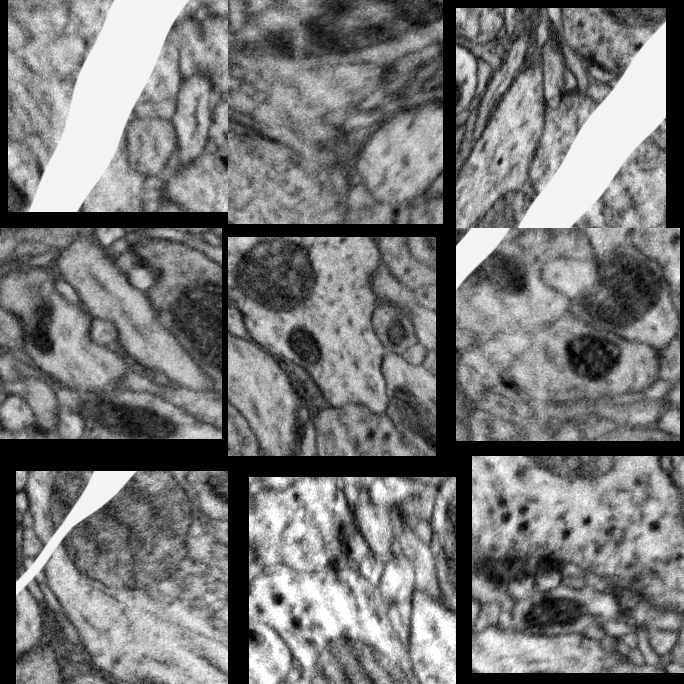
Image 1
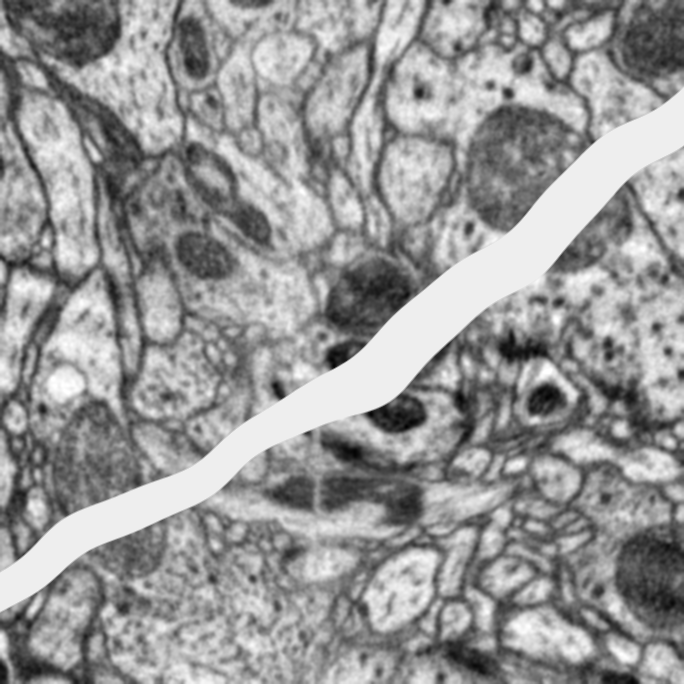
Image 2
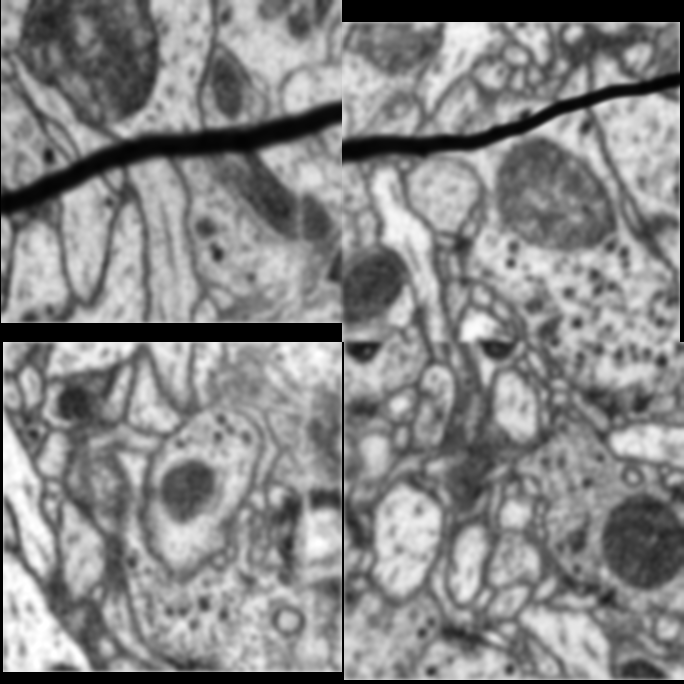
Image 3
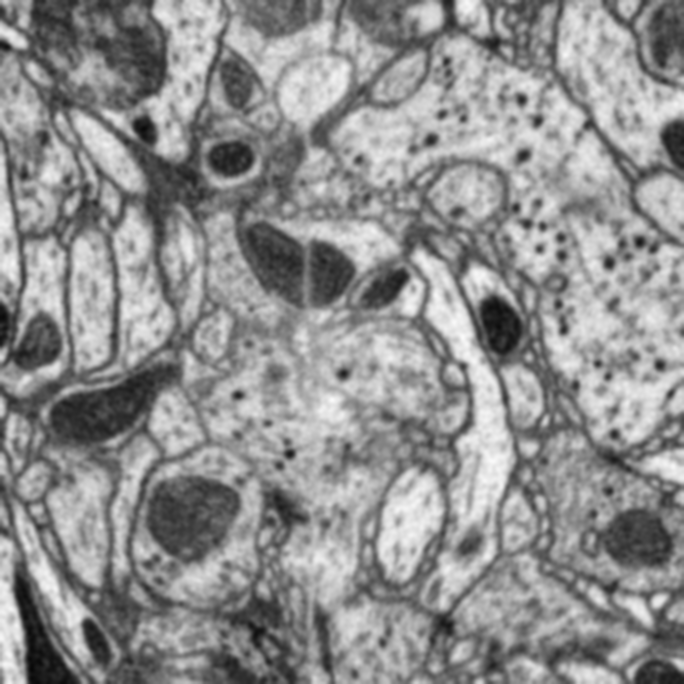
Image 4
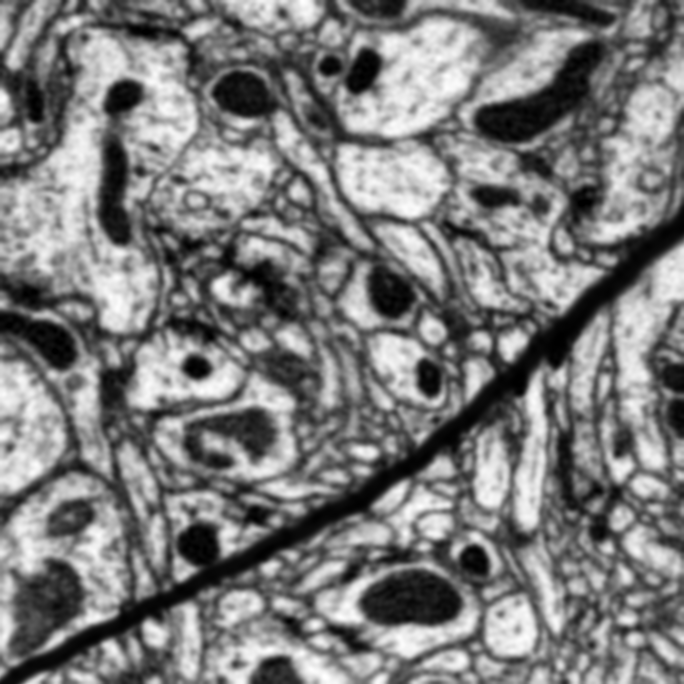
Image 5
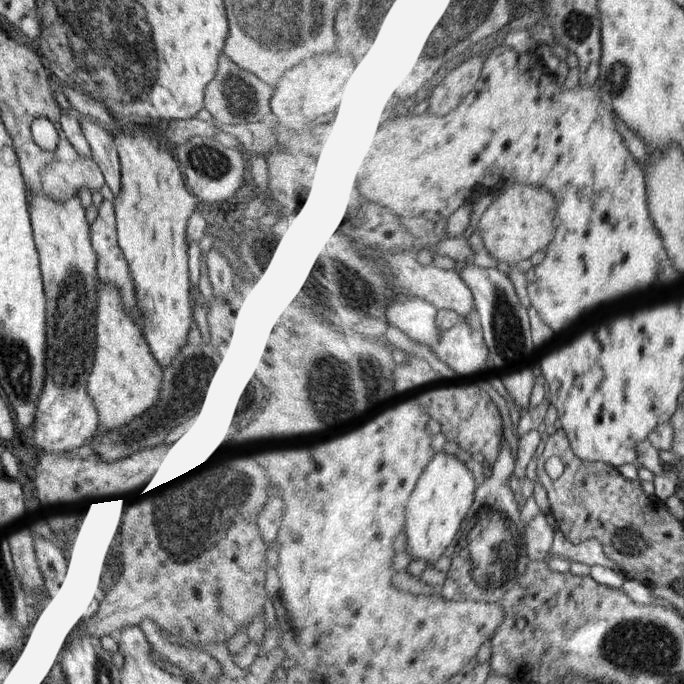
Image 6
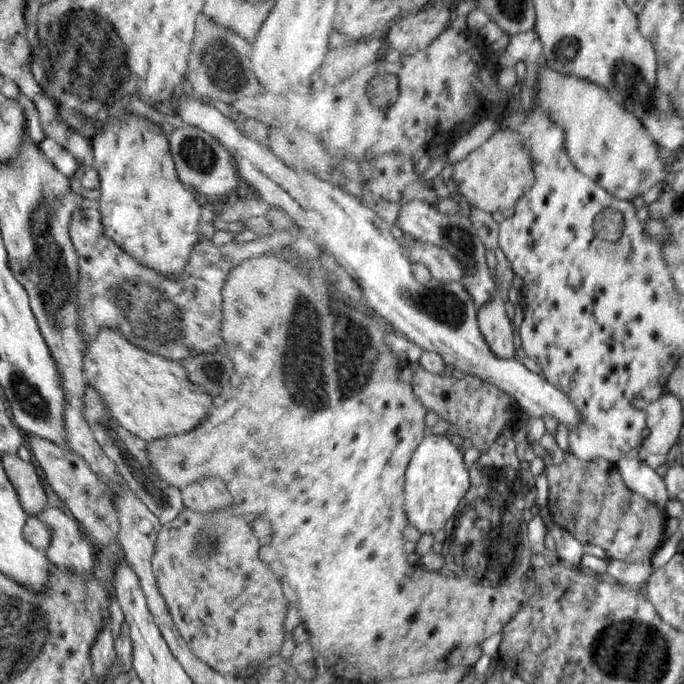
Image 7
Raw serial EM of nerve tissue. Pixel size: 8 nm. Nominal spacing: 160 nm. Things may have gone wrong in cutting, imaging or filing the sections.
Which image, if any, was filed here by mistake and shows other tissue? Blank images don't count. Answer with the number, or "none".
5

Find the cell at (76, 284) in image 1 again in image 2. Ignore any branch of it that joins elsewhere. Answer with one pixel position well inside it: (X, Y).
(558, 482)

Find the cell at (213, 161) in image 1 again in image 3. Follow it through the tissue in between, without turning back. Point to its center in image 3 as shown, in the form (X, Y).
(442, 191)

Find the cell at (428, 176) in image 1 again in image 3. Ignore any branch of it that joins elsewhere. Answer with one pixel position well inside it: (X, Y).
(408, 525)

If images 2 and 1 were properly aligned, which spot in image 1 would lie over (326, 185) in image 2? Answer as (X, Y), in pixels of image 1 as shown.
(134, 199)

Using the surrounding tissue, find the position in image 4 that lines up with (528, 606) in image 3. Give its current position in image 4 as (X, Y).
(513, 616)

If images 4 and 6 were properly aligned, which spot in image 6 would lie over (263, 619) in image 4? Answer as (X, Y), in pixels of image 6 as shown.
(245, 633)

